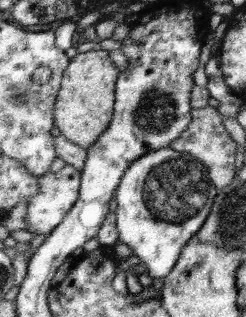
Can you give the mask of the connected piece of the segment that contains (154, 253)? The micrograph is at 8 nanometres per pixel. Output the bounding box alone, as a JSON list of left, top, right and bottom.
[116,147,219,278]

